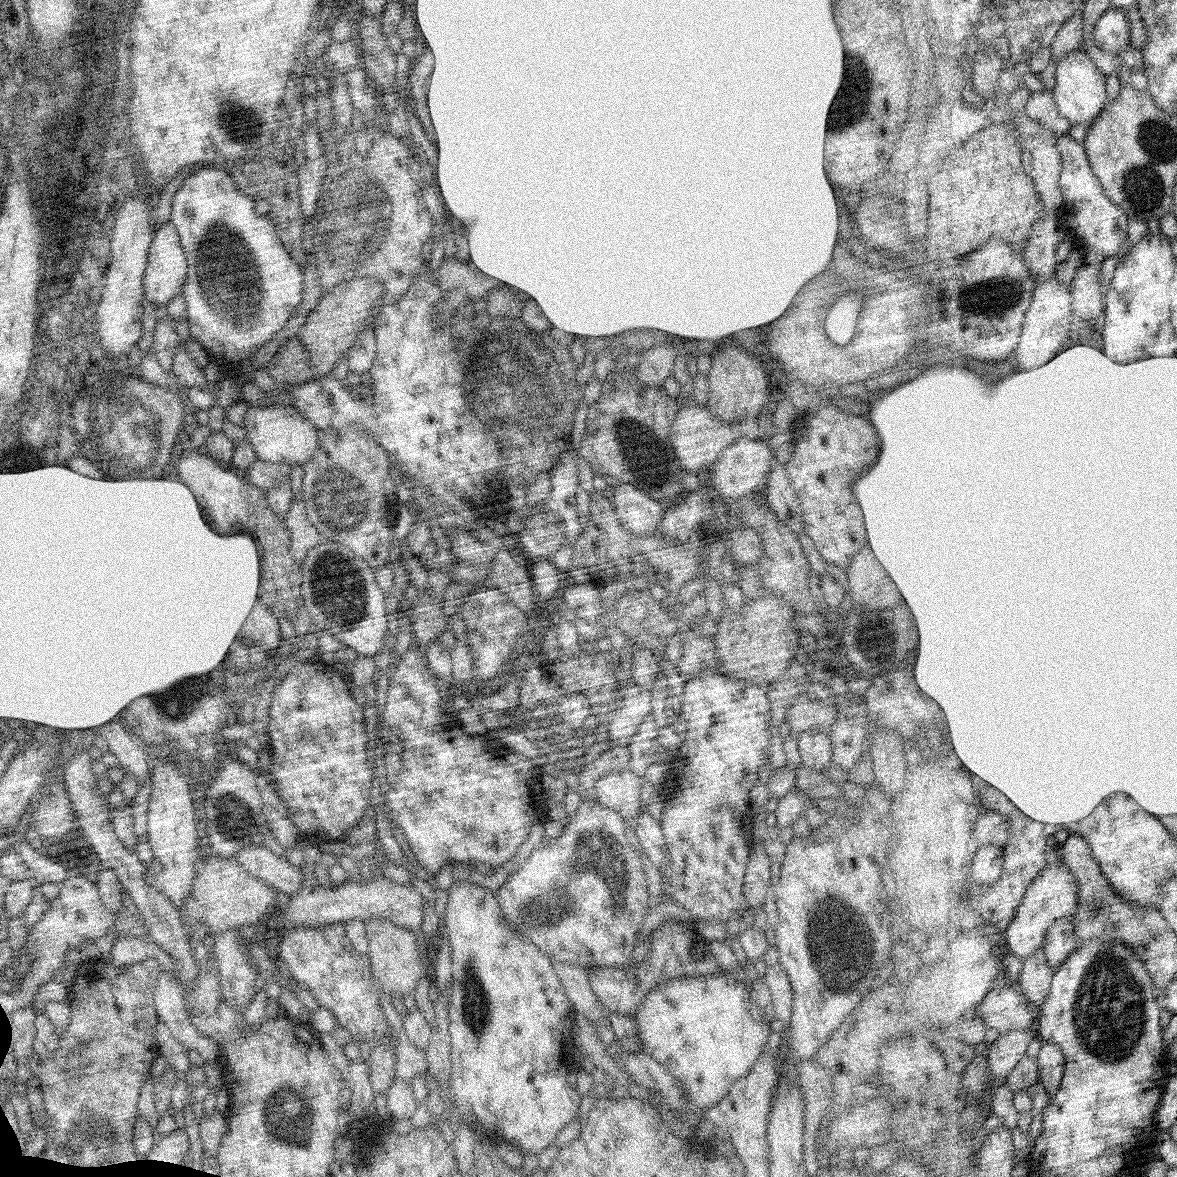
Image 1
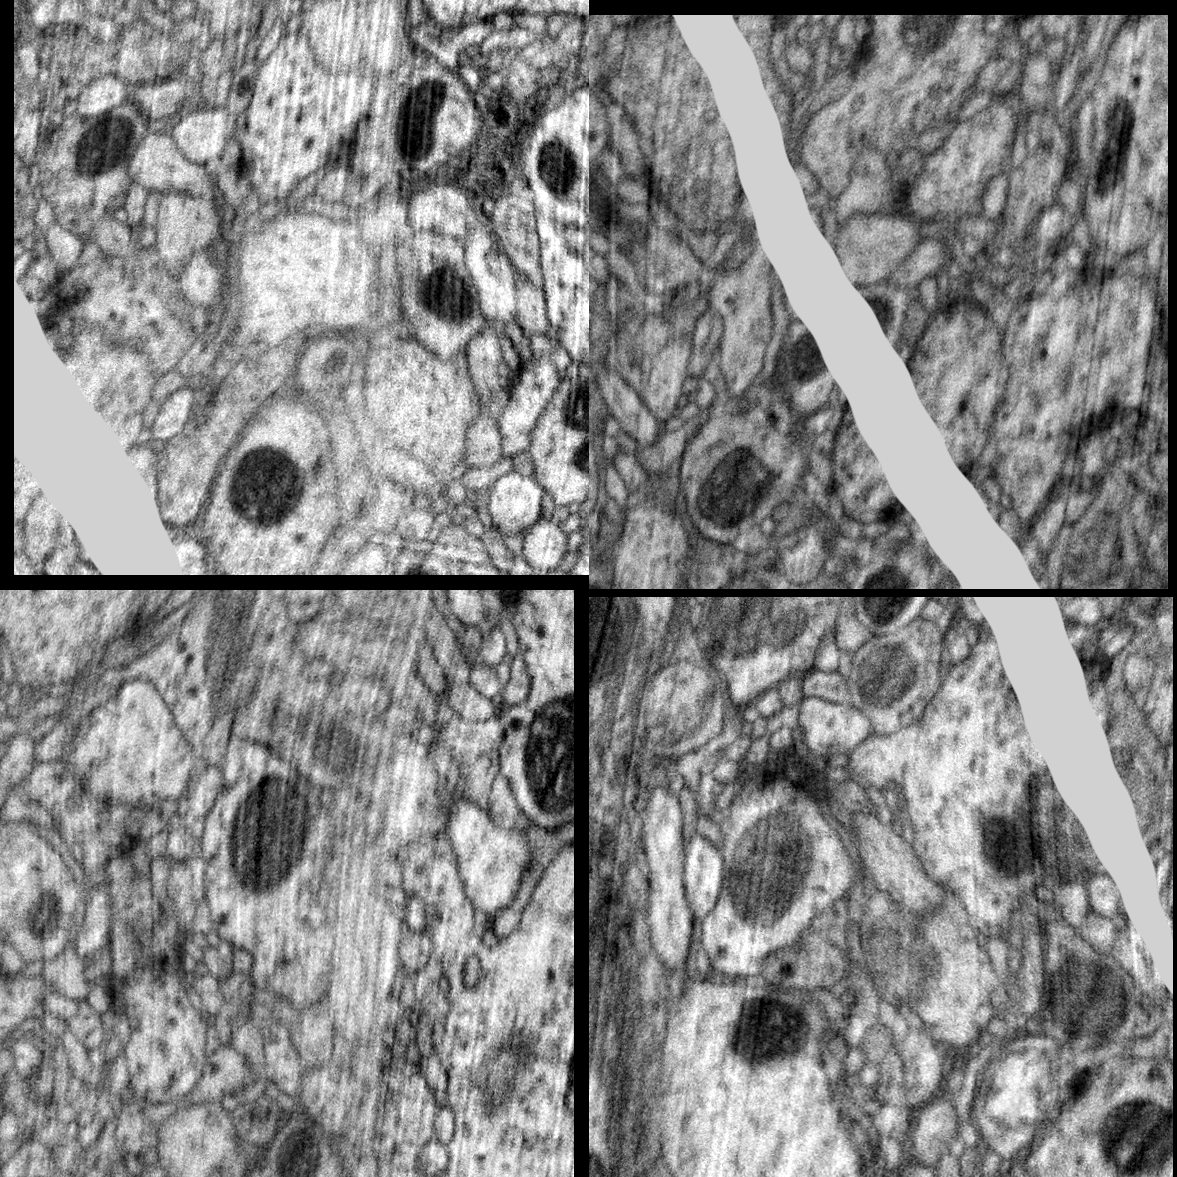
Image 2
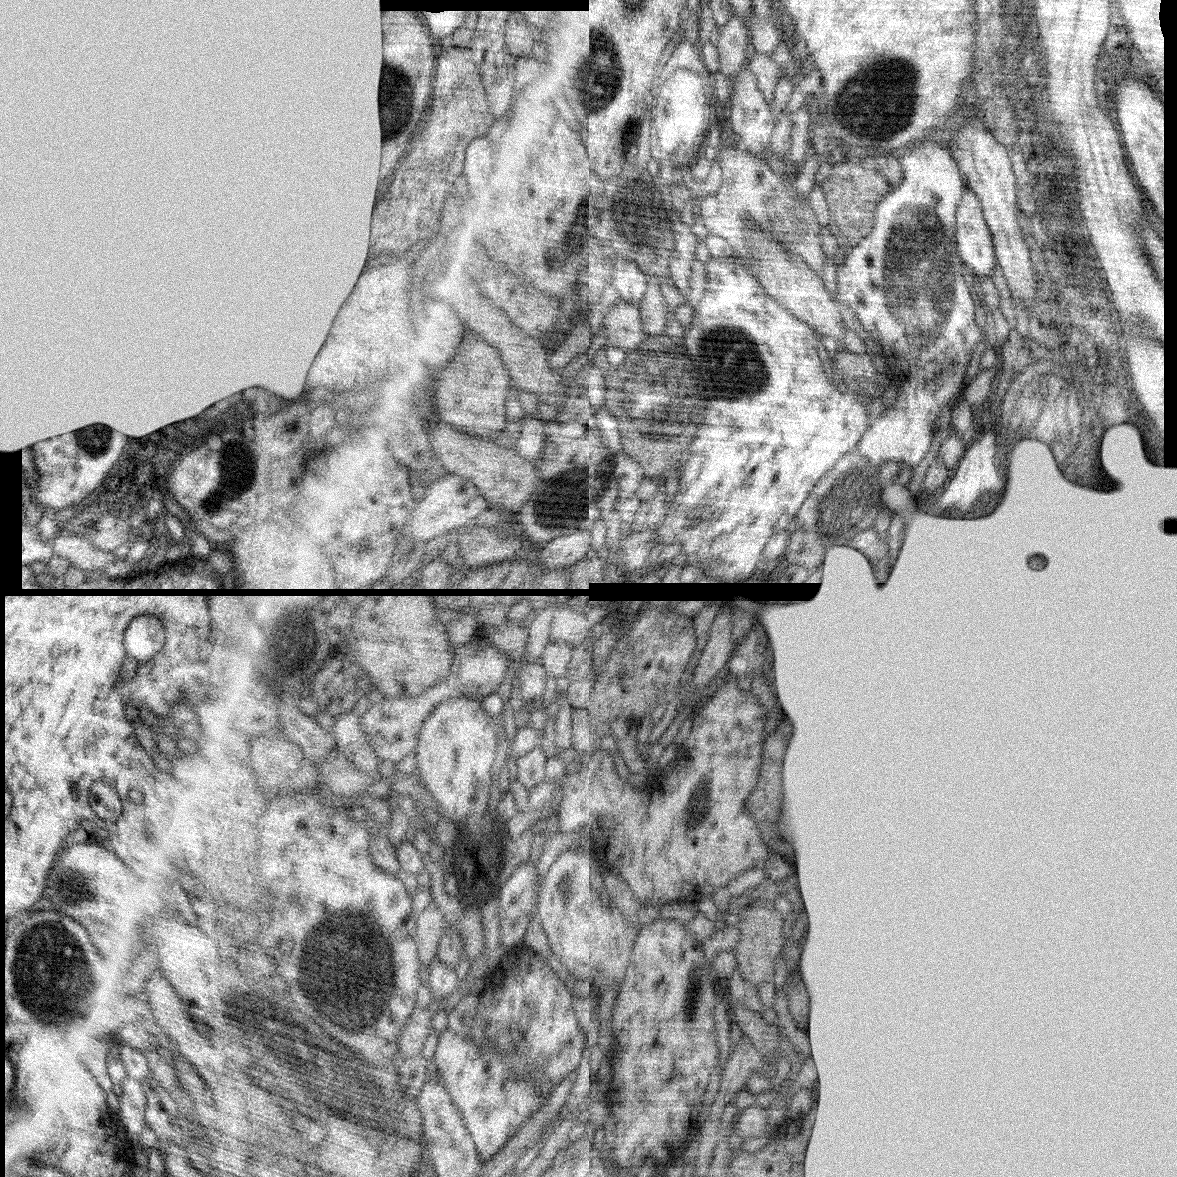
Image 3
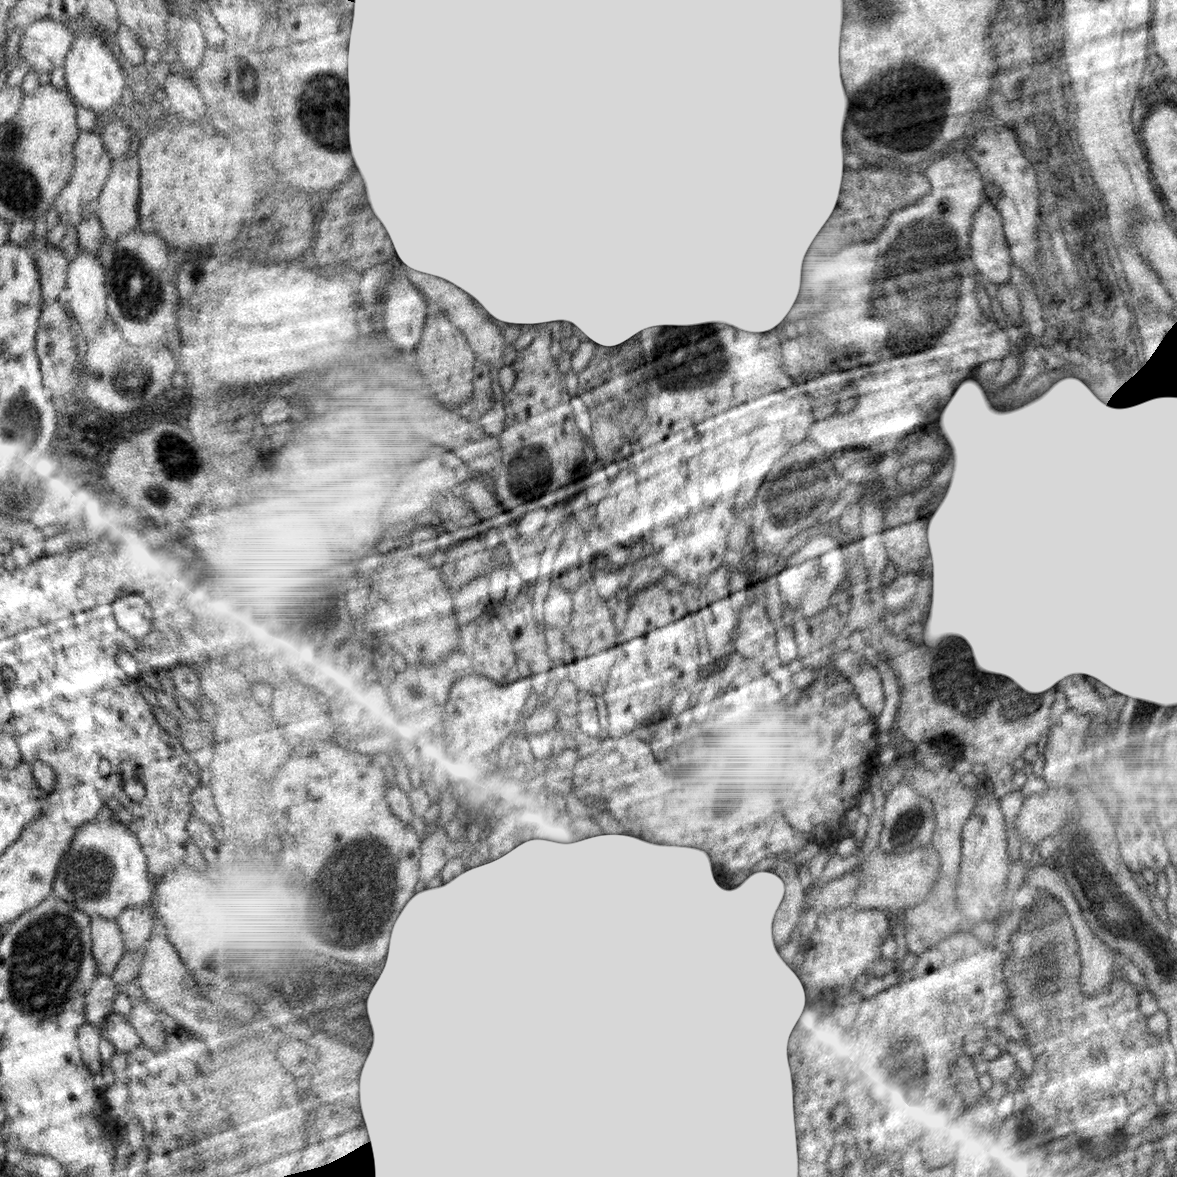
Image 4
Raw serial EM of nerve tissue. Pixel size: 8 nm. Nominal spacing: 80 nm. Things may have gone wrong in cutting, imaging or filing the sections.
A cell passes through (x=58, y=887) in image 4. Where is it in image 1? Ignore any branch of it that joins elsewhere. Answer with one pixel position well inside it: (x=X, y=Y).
(x=1055, y=895)

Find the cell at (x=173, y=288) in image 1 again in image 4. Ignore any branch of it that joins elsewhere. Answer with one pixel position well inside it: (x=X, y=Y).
(x=992, y=259)

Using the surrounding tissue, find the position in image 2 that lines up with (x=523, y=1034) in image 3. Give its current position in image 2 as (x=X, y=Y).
(x=98, y=801)

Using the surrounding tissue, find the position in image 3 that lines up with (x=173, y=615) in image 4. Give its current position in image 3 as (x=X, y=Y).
(x=182, y=638)

